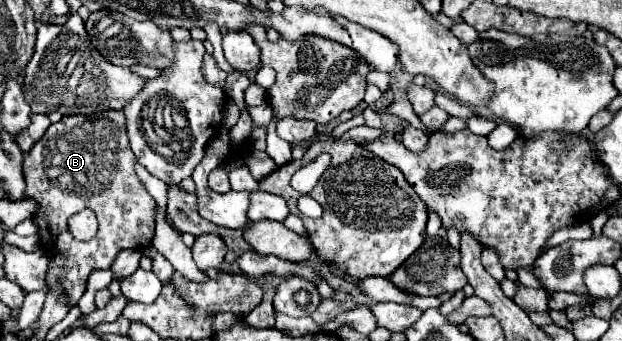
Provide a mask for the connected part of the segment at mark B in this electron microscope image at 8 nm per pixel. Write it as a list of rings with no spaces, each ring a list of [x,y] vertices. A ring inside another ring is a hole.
[[[113,109],[93,115],[65,115],[59,123],[53,123],[45,131],[45,137],[41,137],[41,141],[27,153],[23,161],[27,183],[25,193],[39,203],[35,221],[39,225],[41,247],[53,253],[53,265],[49,265],[49,283],[55,285],[57,277],[61,277],[65,293],[73,297],[73,305],[83,295],[87,277],[93,271],[109,269],[115,263],[117,253],[123,249],[149,247],[155,235],[155,201],[139,181],[135,165],[137,159],[129,147],[125,113]],[[109,163],[125,165],[125,183],[117,169],[109,167]],[[85,207],[95,211],[99,229],[93,239],[77,241],[69,233],[67,221]]]

